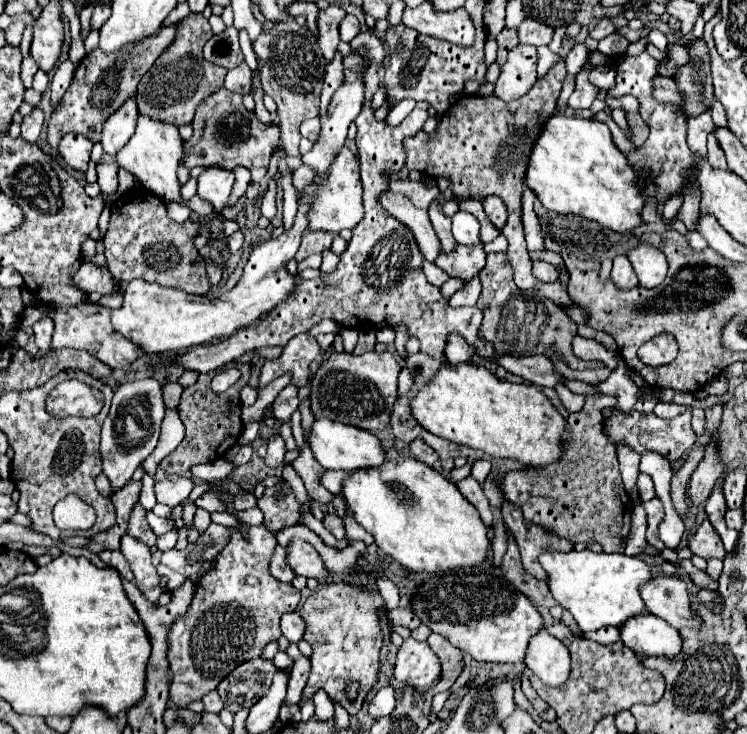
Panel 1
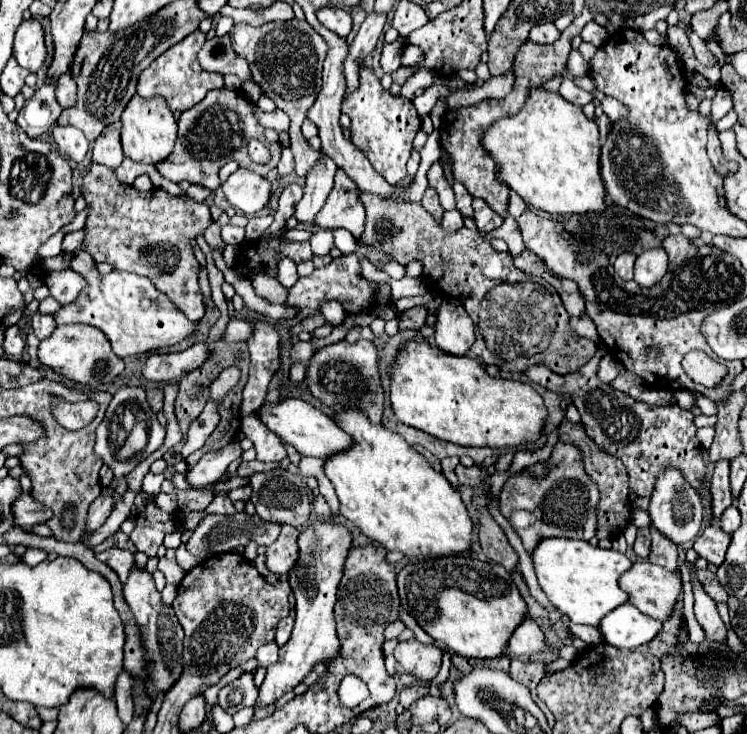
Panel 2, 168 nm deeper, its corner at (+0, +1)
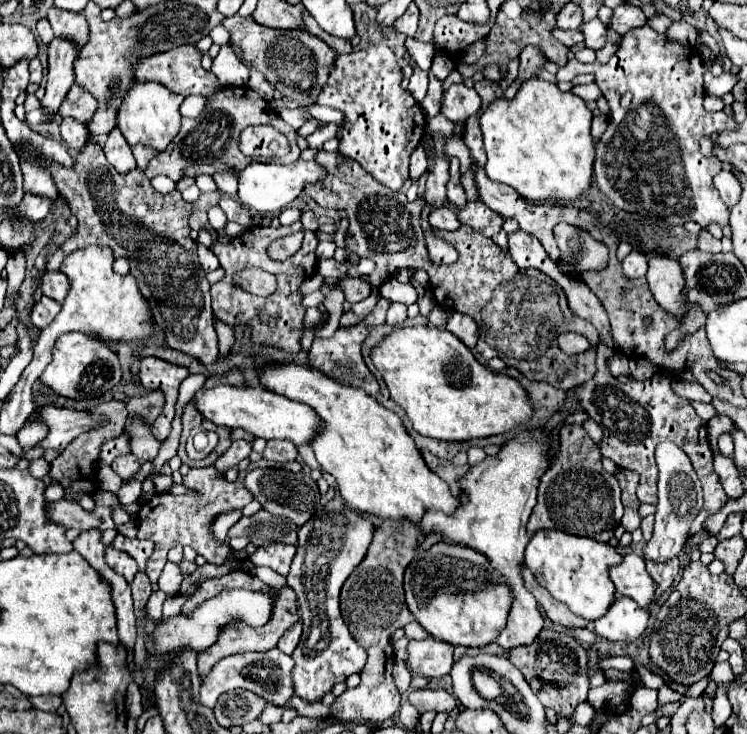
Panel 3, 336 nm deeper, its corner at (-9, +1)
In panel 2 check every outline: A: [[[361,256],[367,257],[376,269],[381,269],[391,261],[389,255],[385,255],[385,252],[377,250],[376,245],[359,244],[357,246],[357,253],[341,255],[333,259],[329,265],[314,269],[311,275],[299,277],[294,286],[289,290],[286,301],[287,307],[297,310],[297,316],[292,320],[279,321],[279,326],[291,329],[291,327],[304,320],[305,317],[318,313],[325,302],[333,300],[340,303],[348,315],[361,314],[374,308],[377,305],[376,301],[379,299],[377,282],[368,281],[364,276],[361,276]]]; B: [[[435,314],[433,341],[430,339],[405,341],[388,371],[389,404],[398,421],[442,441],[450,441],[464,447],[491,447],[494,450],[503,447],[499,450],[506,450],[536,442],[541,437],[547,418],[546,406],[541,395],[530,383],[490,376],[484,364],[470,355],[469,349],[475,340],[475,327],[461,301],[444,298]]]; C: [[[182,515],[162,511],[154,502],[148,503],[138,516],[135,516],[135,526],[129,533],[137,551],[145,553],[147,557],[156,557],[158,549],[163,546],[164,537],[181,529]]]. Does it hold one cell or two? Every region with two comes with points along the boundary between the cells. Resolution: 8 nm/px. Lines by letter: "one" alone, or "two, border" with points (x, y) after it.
A: one
B: two, border (433, 340), (440, 349), (448, 353), (469, 355)
C: one

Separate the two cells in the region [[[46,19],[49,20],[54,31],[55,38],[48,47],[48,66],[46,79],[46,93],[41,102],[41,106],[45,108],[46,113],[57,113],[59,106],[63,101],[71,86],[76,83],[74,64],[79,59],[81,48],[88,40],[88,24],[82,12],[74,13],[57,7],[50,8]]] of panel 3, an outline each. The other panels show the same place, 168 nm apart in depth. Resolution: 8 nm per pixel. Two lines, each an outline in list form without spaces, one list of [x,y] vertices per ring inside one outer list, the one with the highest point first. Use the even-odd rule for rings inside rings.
[[[53,7],[49,9],[46,19],[49,20],[55,36],[72,38],[80,48],[87,43],[88,24],[82,12],[74,13]]]
[[[55,36],[48,49],[46,93],[40,102],[46,113],[57,113],[63,98],[76,83],[74,64],[79,59],[81,48],[75,45],[72,38]]]

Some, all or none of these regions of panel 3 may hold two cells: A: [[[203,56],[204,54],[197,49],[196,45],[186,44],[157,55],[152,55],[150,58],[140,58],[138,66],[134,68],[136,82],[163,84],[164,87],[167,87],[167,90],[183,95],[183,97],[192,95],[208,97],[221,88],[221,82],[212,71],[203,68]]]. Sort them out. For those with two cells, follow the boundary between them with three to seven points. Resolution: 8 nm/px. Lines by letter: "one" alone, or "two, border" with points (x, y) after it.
A: one

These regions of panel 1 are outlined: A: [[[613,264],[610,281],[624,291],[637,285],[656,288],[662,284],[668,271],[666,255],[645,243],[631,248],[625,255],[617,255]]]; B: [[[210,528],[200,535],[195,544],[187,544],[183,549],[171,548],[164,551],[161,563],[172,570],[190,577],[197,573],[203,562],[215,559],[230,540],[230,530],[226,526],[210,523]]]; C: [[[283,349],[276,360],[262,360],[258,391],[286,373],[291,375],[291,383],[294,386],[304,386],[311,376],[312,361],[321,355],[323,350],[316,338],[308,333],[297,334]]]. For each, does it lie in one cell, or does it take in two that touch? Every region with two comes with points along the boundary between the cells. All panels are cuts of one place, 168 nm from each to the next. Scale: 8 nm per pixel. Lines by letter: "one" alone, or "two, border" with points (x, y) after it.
A: two, border (625, 254), (632, 266), (638, 284)
B: one
C: one

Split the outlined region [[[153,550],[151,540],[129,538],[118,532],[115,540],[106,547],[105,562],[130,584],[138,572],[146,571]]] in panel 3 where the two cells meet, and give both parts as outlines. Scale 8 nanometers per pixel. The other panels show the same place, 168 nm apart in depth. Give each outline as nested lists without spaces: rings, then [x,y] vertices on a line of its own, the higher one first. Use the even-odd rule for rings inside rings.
[[[117,533],[111,547],[128,553],[138,563],[139,572],[145,572],[147,562],[154,550],[154,544],[151,540],[141,540],[139,538],[129,538],[122,533]]]
[[[108,545],[104,556],[108,567],[111,567],[119,575],[122,575],[127,584],[133,583],[135,575],[139,572],[139,568],[138,563],[131,555],[118,551],[118,549],[114,549],[111,545]]]

